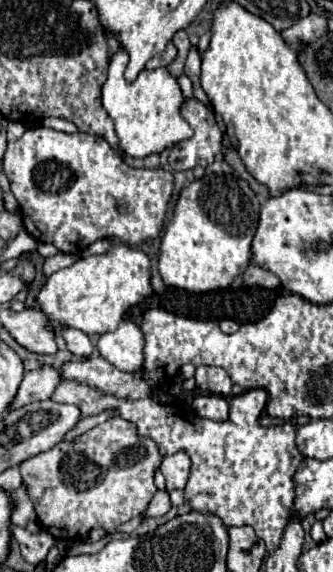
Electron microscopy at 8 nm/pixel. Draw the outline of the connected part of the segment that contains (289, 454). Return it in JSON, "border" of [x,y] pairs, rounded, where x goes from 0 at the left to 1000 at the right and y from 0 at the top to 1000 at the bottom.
{"border":[[[186,668],[174,671],[156,699],[186,703],[186,706],[228,706],[252,727],[282,727],[300,724],[318,713],[354,713],[360,727],[402,738],[414,745],[414,759],[456,766],[486,797],[523,794],[535,787],[553,787],[571,794],[577,801],[577,818],[571,818],[571,836],[565,846],[553,853],[553,874],[565,878],[565,885],[589,895],[625,895],[625,899],[649,899],[679,920],[757,920],[769,927],[769,937],[787,941],[799,948],[805,965],[823,965],[841,955],[847,944],[847,930],[865,916],[865,895],[871,885],[883,878],[883,825],[901,815],[907,794],[889,783],[889,748],[877,741],[841,741],[841,745],[811,745],[811,748],[787,748],[775,741],[781,720],[799,706],[805,689],[787,678],[769,682],[739,682],[721,692],[691,696],[691,731],[679,738],[643,738],[643,734],[619,734],[589,727],[583,720],[529,720],[523,724],[523,710],[511,706],[480,706],[456,696],[432,696],[432,699],[360,699],[342,692],[312,692],[300,682],[234,671],[234,668]]]}

